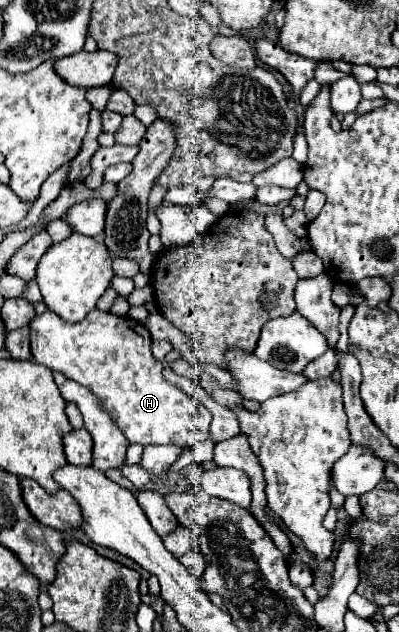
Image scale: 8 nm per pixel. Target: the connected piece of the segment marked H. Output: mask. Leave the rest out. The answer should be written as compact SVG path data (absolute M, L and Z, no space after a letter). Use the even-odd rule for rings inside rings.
M98 308L82 322L70 324L56 312L46 310L30 322L30 340L34 362L86 386L130 444L176 444L188 448L208 438L212 414L202 402L162 378L162 364L150 350L152 338L144 324Z

